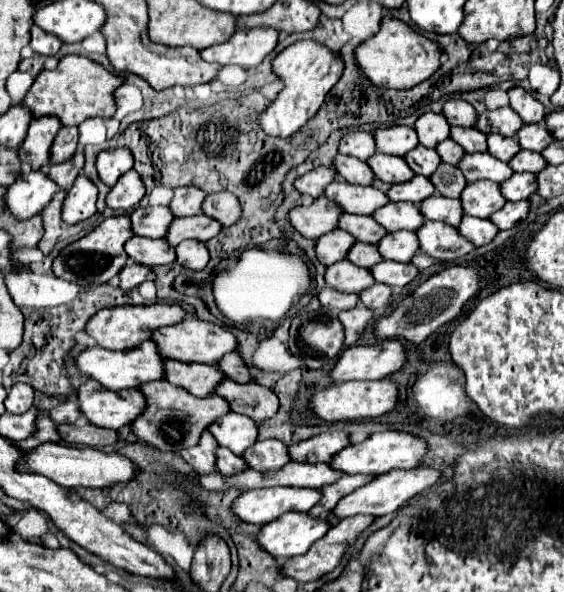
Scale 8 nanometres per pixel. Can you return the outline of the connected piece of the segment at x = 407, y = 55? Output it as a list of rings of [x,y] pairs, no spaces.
[[[384,18],[380,32],[356,48],[356,62],[368,80],[378,88],[396,90],[412,88],[432,76],[440,68],[440,56],[442,48],[436,42],[420,36],[398,18]]]

